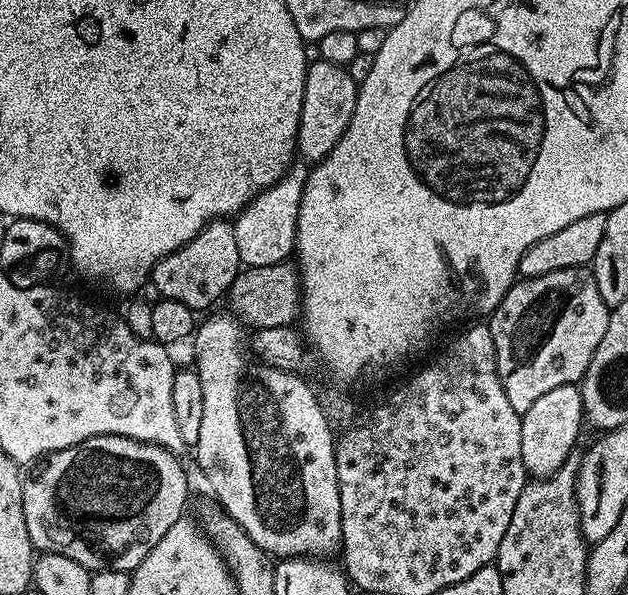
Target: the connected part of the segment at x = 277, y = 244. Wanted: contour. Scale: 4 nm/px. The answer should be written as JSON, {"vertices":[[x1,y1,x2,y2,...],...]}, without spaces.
{"vertices":[[302,162,290,168,270,188,266,188,245,206,233,221,236,248,243,267,272,266,285,263,294,252,296,222,299,221,300,198,309,176,307,165]]}

